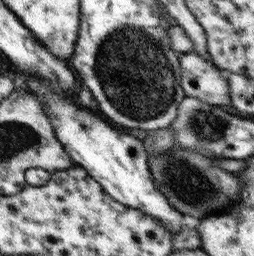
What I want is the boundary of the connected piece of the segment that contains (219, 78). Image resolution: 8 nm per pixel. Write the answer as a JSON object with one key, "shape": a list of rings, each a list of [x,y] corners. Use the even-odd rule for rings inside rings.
{"shape":[[[181,53],[180,69],[183,71],[181,75],[181,86],[185,90],[185,94],[190,97],[198,98],[203,102],[223,107],[232,104],[227,72],[215,66],[212,62],[207,62],[200,54],[195,53]]]}

